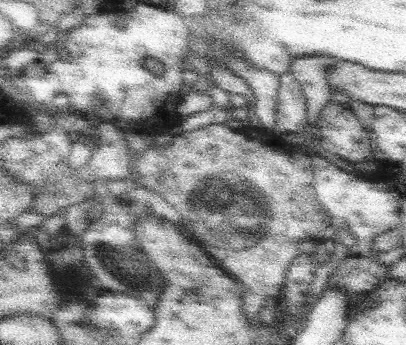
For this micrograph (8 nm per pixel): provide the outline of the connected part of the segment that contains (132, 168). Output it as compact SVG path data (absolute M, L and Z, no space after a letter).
M105 120L99 121L98 128L100 141L98 147L93 149L86 167L78 169L75 174L73 174L73 178L77 179L80 183L93 183L97 178L113 181L125 179L129 176L138 176L138 179L140 179L139 182L141 183L140 186L145 187L147 190L158 192L158 194L160 194L173 208L179 211L182 225L179 230L183 234L186 234L186 237L190 241L196 243L200 248L211 255L220 268L223 268L227 273L232 274L232 276L240 278L240 285L243 289L242 309L246 316L246 320L248 320L252 326L261 324L260 311L266 306L266 301L269 297L277 297L282 294L288 269L294 262L294 259L302 253L314 255L317 245L325 241L323 238L324 230L331 226L330 215L326 213L326 210L317 198L313 182L313 169L311 168L312 161L310 161L304 149L286 141L286 139L282 139L280 136L276 138L272 132L264 128L258 128L254 131L249 128L232 130L232 128L228 127L226 124L218 123L208 124L190 132L176 133L174 139L172 139L170 145L166 146L166 148L160 149L154 146L148 148L139 158L133 158L133 154L130 153L130 149L128 149L128 142L125 137L126 131L123 128L119 128L111 121Z

